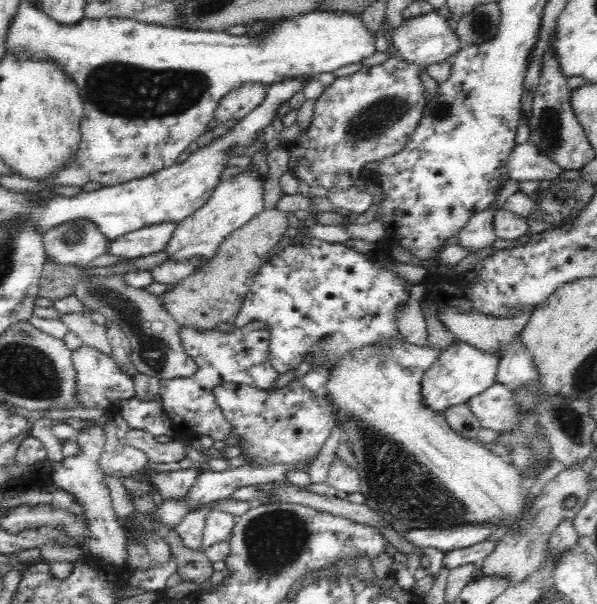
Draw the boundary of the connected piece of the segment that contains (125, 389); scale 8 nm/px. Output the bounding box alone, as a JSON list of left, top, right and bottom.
[71,344,136,417]

